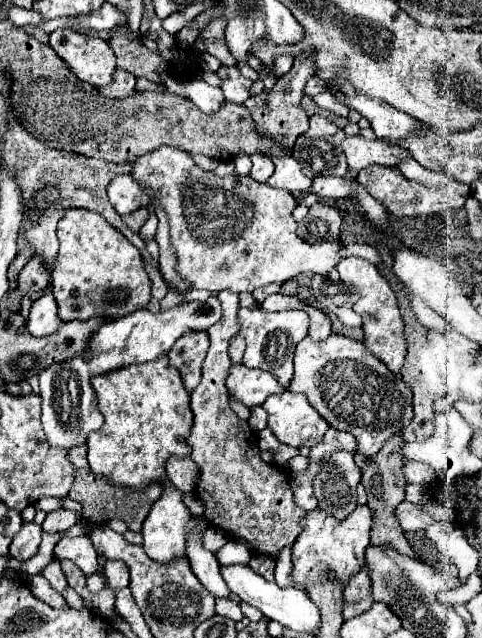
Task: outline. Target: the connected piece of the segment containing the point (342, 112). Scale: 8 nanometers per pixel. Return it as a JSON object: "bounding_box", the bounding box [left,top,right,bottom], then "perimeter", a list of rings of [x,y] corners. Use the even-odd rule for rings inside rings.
{"bounding_box":[314,91,349,118],"perimeter":[[[324,91],[324,93],[316,95],[316,97],[314,97],[314,103],[316,103],[318,107],[322,107],[322,109],[328,109],[328,111],[332,111],[332,113],[340,115],[340,117],[346,118],[348,116],[349,109],[346,109],[344,105],[334,103],[334,99],[332,99],[332,95],[330,95],[328,91]]]}

